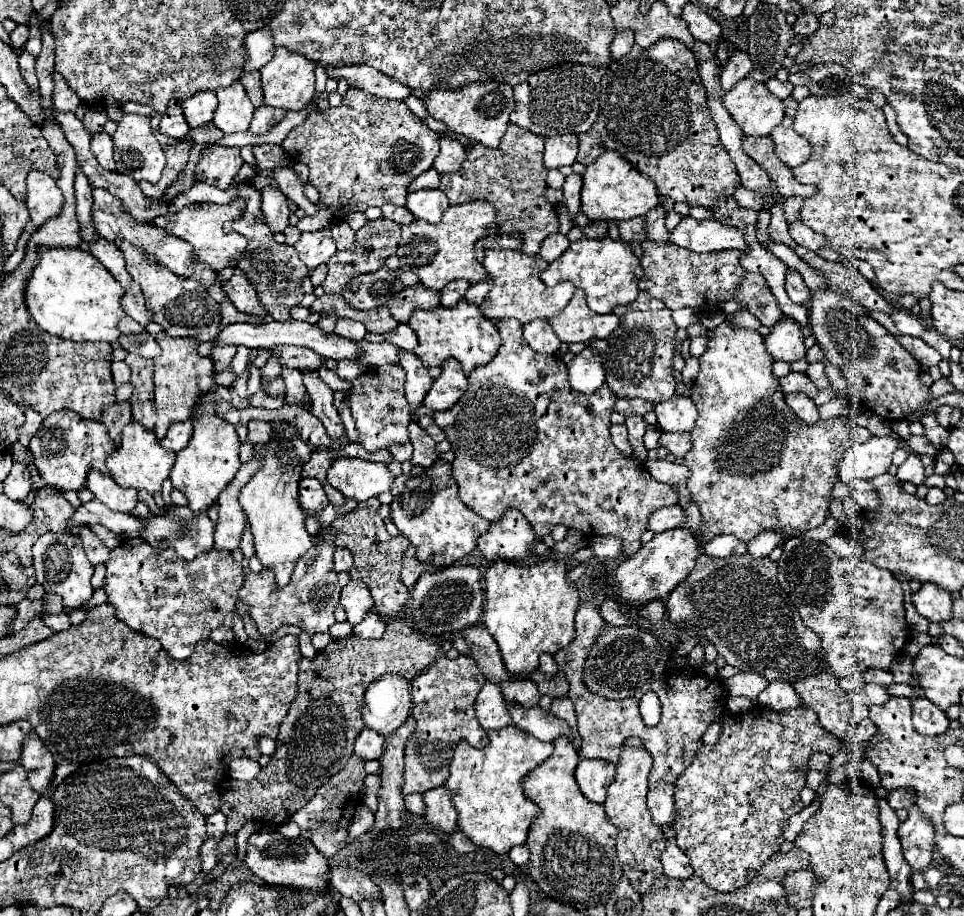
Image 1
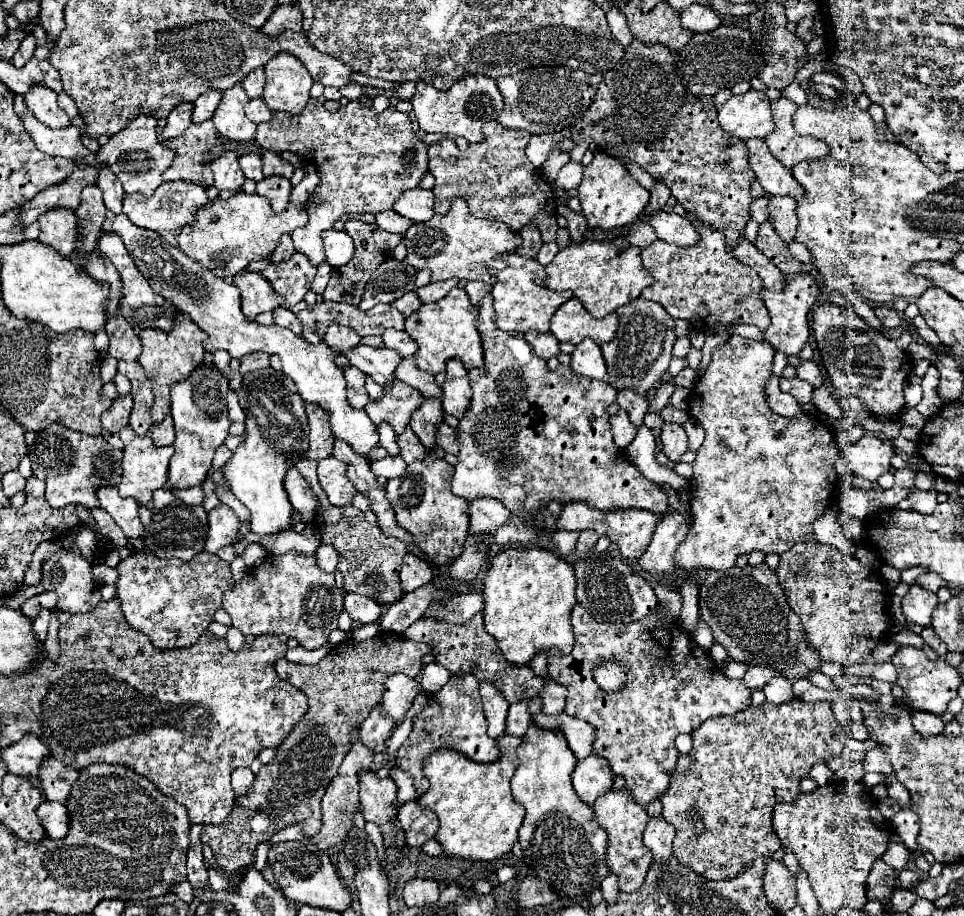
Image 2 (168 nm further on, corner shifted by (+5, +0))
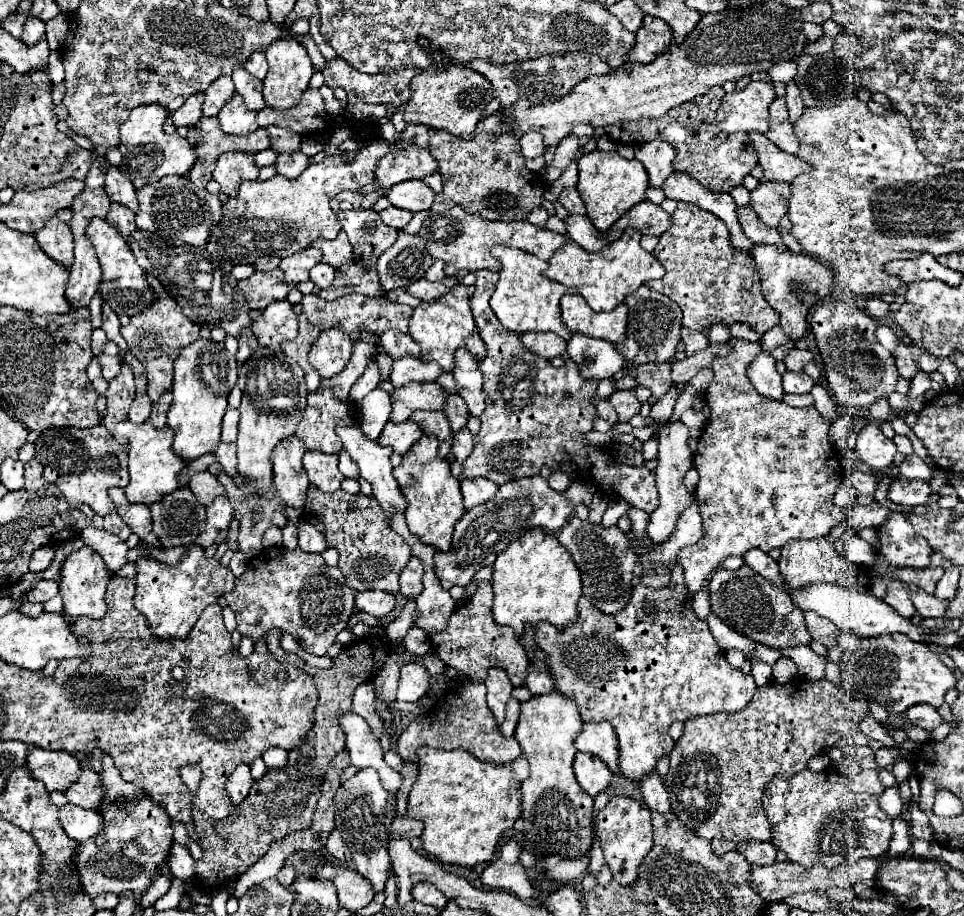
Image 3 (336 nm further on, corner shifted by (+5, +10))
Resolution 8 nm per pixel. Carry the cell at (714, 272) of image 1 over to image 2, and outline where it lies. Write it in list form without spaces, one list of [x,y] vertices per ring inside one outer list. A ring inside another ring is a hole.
[[[690,212],[686,218],[700,234],[694,246],[680,248],[654,240],[648,248],[642,250],[642,262],[654,276],[654,284],[650,288],[644,288],[642,296],[646,300],[662,304],[674,320],[682,318],[700,330],[730,324],[754,324],[764,332],[770,324],[770,316],[760,298],[760,276],[724,250],[726,244],[722,244],[724,234],[720,230],[704,226]]]

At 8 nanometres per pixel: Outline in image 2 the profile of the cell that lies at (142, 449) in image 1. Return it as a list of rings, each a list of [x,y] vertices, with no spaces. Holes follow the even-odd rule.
[[[128,426],[120,432],[120,438],[124,442],[124,458],[122,458],[122,482],[118,486],[118,492],[124,498],[134,498],[138,504],[152,508],[152,494],[158,488],[164,488],[168,480],[168,462],[174,454],[174,446],[156,448],[150,436],[136,436]]]

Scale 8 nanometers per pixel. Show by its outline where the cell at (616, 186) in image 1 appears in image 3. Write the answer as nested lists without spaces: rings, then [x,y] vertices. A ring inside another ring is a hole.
[[[594,150],[578,160],[578,170],[580,180],[576,190],[580,192],[580,198],[586,204],[588,218],[600,232],[606,232],[624,212],[628,212],[634,204],[646,198],[648,174],[644,172],[644,166],[638,160],[626,160],[618,152]]]

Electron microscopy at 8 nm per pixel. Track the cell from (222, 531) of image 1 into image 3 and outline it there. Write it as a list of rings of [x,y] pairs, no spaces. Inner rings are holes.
[[[218,496],[206,510],[206,530],[196,538],[196,544],[202,548],[212,546],[220,538],[220,534],[228,530],[230,520],[234,518],[234,508],[226,496]]]

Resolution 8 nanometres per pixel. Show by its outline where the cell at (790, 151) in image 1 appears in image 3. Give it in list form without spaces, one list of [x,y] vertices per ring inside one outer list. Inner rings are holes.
[[[778,96],[770,104],[770,130],[766,132],[768,140],[772,140],[778,148],[782,148],[788,154],[796,154],[800,148],[800,142],[792,130],[792,124],[788,120],[786,102],[782,96]]]

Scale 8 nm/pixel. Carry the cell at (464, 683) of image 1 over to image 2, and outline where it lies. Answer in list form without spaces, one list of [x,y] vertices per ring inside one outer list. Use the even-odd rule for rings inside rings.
[[[472,674],[450,676],[448,684],[440,692],[428,696],[426,708],[414,720],[412,734],[398,750],[396,766],[414,776],[418,796],[428,790],[428,778],[422,772],[422,762],[430,752],[440,748],[454,749],[474,762],[496,762],[500,758],[496,740],[488,736],[488,722],[478,694],[478,680],[472,678]]]

